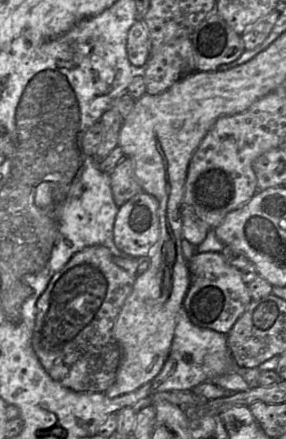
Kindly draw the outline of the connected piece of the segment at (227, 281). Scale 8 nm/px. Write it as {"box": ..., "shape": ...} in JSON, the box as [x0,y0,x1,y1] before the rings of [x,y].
{"box":[183,252,251,335],"shape":[[[219,252],[196,253],[188,261],[188,267],[190,285],[183,300],[183,309],[195,326],[227,335],[251,302],[240,270],[230,266]]]}

